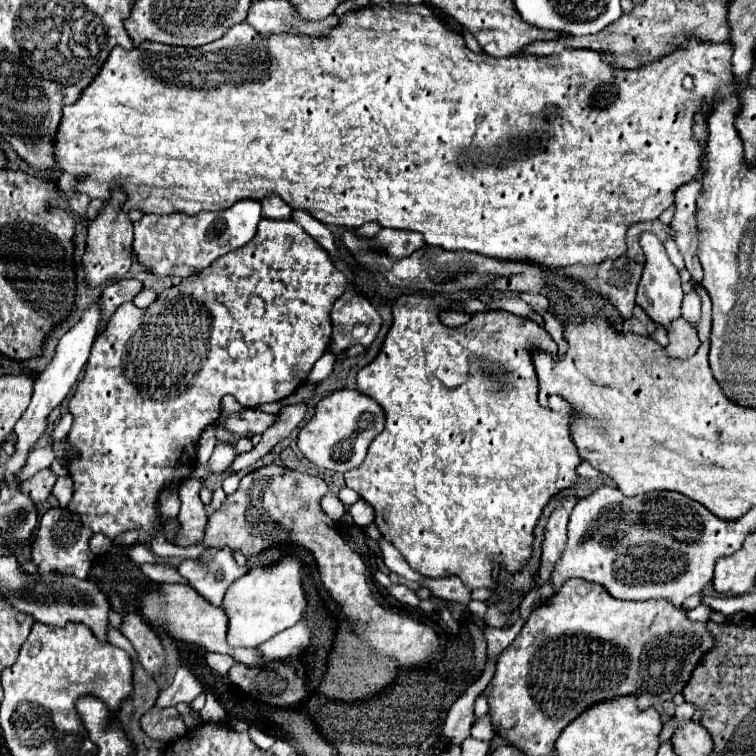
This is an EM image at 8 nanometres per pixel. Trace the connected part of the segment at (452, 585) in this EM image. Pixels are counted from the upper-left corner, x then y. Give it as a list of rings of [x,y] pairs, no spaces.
[[[447,577],[447,579],[427,579],[423,587],[429,587],[435,597],[455,601],[455,603],[469,603],[471,601],[471,589],[459,581],[459,577]]]

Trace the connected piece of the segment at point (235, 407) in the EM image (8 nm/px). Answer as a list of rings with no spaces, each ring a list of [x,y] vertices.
[[[226,395],[222,398],[221,406],[223,406],[223,410],[221,411],[221,413],[224,416],[229,416],[229,415],[234,414],[236,412],[241,412],[242,410],[245,409],[231,395]]]

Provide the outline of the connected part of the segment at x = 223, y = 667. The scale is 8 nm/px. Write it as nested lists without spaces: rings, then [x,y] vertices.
[[[211,653],[211,655],[209,655],[209,661],[213,661],[213,667],[211,667],[211,669],[213,669],[215,673],[219,673],[219,675],[227,675],[229,669],[239,663],[239,661],[235,661],[235,659],[231,659],[229,655],[217,655],[217,653]]]

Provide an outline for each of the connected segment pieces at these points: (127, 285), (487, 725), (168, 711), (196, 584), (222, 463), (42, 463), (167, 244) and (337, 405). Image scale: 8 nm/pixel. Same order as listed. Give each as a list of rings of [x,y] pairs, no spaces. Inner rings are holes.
[[[121,279],[115,281],[113,285],[109,285],[107,289],[103,289],[101,293],[101,301],[103,301],[103,323],[99,327],[99,333],[105,329],[111,313],[125,301],[131,301],[139,291],[143,289],[143,283],[137,279]]]
[[[485,715],[485,717],[481,717],[481,719],[477,719],[473,723],[471,735],[477,737],[477,739],[481,739],[481,741],[491,741],[495,737],[495,731],[493,731],[493,725],[489,721],[489,715]]]
[[[153,707],[141,717],[141,729],[157,741],[175,741],[187,733],[185,719],[179,715],[175,707]]]
[[[223,547],[209,565],[199,565],[195,559],[181,561],[179,575],[211,605],[221,605],[227,587],[247,573],[247,567],[239,567],[227,547]]]
[[[249,437],[237,439],[237,443],[217,443],[215,451],[213,451],[213,455],[209,459],[209,463],[205,467],[203,465],[197,467],[199,475],[201,475],[197,479],[203,479],[203,475],[207,475],[209,471],[213,471],[213,473],[225,471],[239,455],[243,455],[243,453],[247,453],[251,449],[253,449],[253,443],[251,443]]]
[[[43,447],[43,449],[35,449],[35,453],[31,453],[27,457],[27,465],[23,465],[23,471],[19,471],[19,479],[29,479],[31,475],[35,475],[37,471],[49,467],[55,461],[55,453],[51,447]]]
[[[243,199],[223,211],[211,211],[199,215],[187,215],[187,213],[145,215],[133,223],[133,233],[135,233],[133,249],[139,261],[157,275],[189,277],[209,267],[221,255],[247,245],[253,239],[259,221],[261,221],[261,203],[251,199]]]
[[[337,389],[315,405],[313,417],[299,429],[297,443],[301,453],[317,467],[345,473],[363,463],[369,443],[383,431],[383,425],[385,413],[371,397],[355,389]]]

